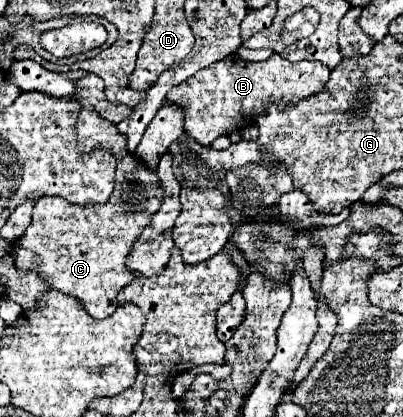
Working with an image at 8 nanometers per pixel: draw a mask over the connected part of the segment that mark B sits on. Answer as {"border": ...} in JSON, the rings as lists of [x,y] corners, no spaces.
{"border":[[[273,54],[267,62],[245,62],[245,60],[239,60],[237,56],[227,56],[227,60],[215,62],[207,68],[199,70],[195,76],[187,78],[179,86],[171,88],[167,92],[167,102],[177,104],[185,110],[185,130],[191,136],[195,136],[195,140],[199,140],[199,144],[209,146],[215,138],[219,138],[223,134],[229,136],[231,132],[241,132],[243,128],[253,126],[259,112],[263,112],[263,108],[267,104],[295,102],[295,100],[315,96],[325,88],[327,80],[329,80],[329,68],[319,62],[289,62],[289,60],[281,58],[279,54]]]}

